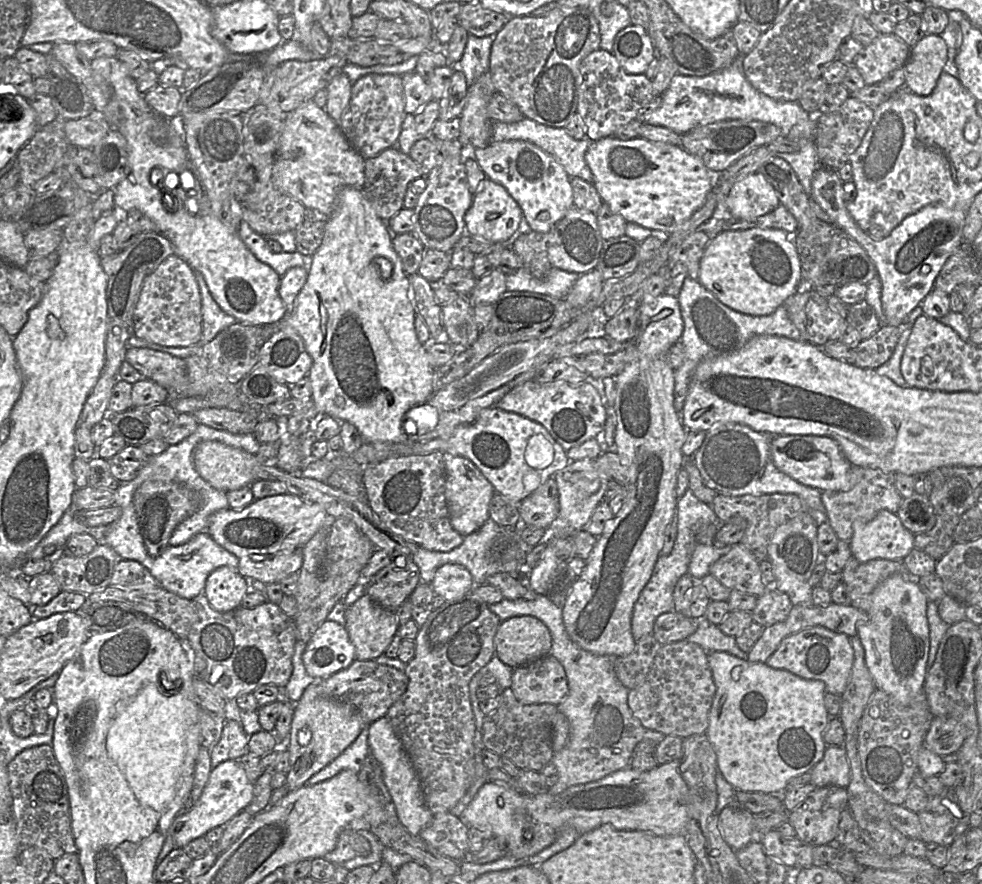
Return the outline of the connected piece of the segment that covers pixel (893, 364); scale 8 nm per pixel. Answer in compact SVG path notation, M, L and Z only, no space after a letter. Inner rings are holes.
M921 305L917 306L912 310L912 312L905 319L905 321L900 325L901 327L903 327L903 330L896 344L893 354L888 361L875 369L879 375L887 376L900 387L909 387L901 373L901 358L904 353L909 336L911 334L912 325L917 319L917 317L920 316L922 313L923 310Z

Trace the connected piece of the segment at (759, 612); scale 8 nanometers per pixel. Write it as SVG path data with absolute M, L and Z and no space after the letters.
M770 587L758 597L751 614L754 622L762 627L767 627L785 620L793 606L787 594Z

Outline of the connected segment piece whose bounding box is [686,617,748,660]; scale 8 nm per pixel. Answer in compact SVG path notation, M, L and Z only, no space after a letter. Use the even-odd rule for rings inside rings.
M705 617L699 620L697 630L686 640L702 647L706 652L727 652L737 658L747 660L748 653L742 651L733 636L724 634Z

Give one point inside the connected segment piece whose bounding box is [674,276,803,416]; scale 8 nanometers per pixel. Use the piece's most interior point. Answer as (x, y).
(711, 328)

